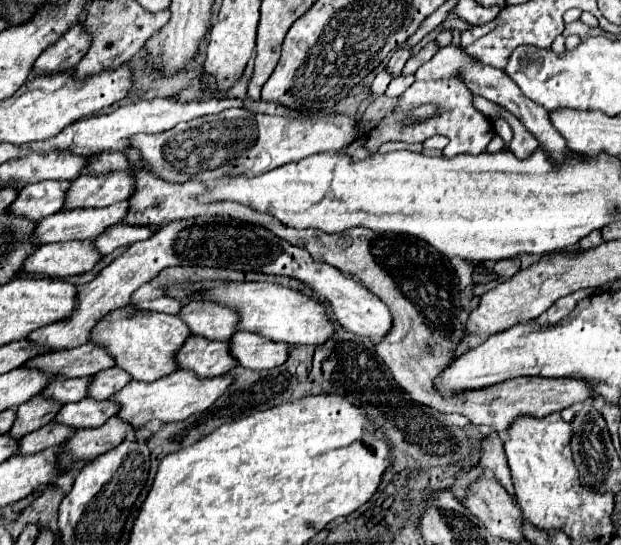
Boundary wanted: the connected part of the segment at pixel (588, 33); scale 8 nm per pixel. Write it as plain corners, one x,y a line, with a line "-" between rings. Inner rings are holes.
577,20
575,22
572,22
570,24
565,25
565,29
563,32
563,36
567,37
570,36
570,34
575,34
581,38
581,40
585,40
589,37
604,35
604,32
600,27
591,28
586,26
585,24
582,24
580,20
-
596,30
598,30
598,34
595,35

